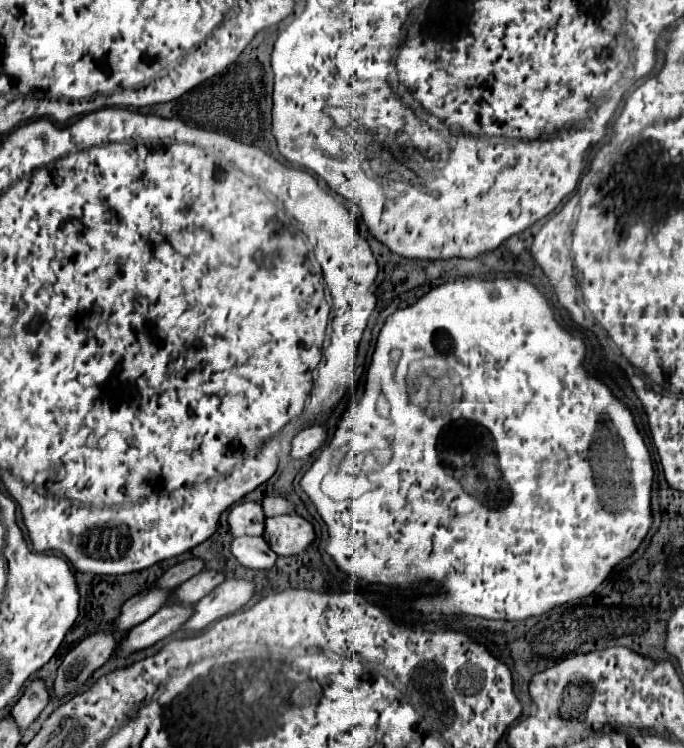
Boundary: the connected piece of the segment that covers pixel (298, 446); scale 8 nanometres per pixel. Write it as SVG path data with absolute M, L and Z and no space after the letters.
M311 426L301 430L291 440L291 456L299 460L307 460L325 440L325 428L323 426Z

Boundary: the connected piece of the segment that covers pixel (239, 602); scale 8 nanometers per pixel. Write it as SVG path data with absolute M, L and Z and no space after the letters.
M225 580L211 590L203 600L193 606L191 618L181 626L183 632L197 632L207 628L211 622L233 614L249 602L255 588L247 580Z

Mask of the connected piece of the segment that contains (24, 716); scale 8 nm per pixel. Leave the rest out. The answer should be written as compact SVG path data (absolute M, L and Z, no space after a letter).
M33 680L11 710L11 718L15 720L17 728L27 730L37 720L47 702L49 702L49 692L45 690L45 684L41 680Z

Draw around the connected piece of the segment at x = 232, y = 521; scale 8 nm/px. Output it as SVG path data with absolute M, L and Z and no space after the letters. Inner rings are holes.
M259 502L235 504L227 514L227 524L233 536L259 536L263 534L263 512Z

